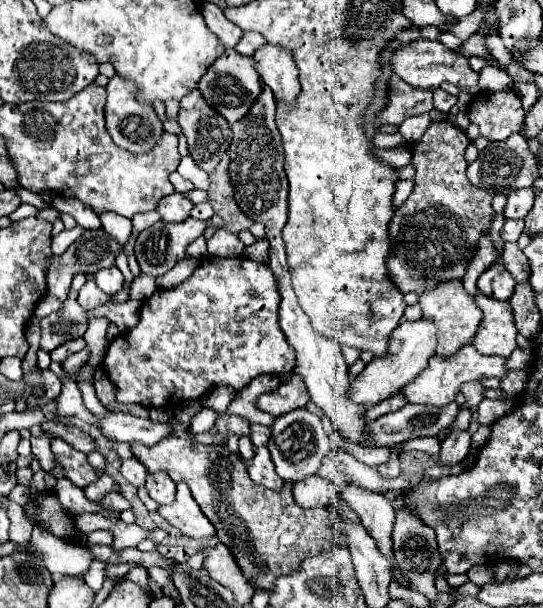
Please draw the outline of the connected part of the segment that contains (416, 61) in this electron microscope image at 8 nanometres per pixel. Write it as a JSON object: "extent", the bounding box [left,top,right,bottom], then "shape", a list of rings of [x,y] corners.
{"extent":[392,38,480,97],"shape":[[[422,38],[418,42],[412,42],[408,46],[402,46],[394,52],[394,58],[392,58],[392,70],[408,84],[412,86],[418,86],[418,88],[438,88],[442,82],[452,82],[456,84],[458,88],[468,88],[472,97],[476,96],[480,92],[478,86],[479,74],[474,72],[470,66],[468,66],[468,58],[462,56],[460,52],[454,52],[450,48],[446,48],[440,40],[428,40],[428,38]]]}

